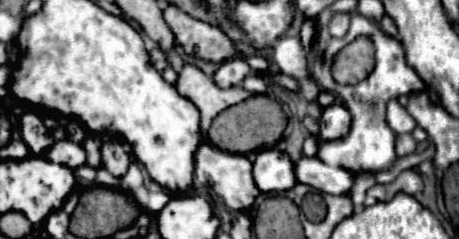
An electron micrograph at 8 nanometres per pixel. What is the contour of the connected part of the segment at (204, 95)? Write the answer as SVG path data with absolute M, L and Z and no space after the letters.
M184 65L182 71L178 73L178 81L176 81L176 91L190 99L198 111L200 111L200 129L202 135L206 135L208 127L211 126L212 119L224 111L230 105L236 105L244 99L250 97L250 93L242 87L228 87L222 89L214 83L212 77L208 77L202 69L198 69L196 65Z

